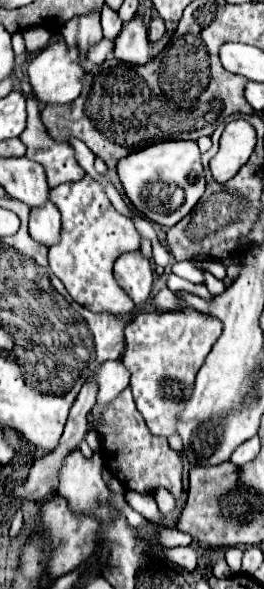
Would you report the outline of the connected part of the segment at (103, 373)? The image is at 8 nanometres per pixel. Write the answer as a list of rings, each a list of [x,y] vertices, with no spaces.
[[[120,360],[114,362],[104,362],[92,376],[90,380],[94,380],[98,384],[98,398],[96,398],[96,406],[92,408],[92,414],[96,418],[102,416],[102,410],[128,386],[128,378],[130,372],[126,370],[126,366]]]

